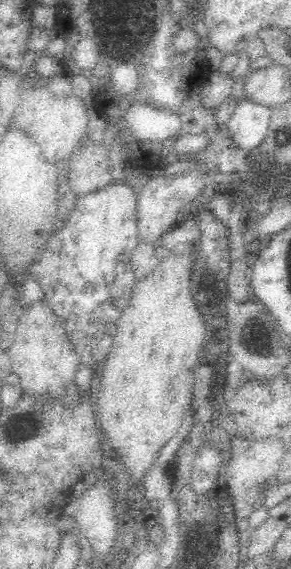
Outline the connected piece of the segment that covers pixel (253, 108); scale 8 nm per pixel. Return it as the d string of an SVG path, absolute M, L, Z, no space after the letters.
M242 98L227 122L229 134L239 147L254 149L264 142L273 108L274 106Z

